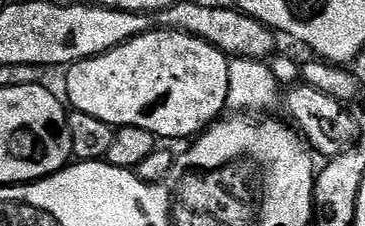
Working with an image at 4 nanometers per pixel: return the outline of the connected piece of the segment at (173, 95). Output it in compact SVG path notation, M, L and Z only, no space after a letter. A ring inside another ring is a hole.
M155 28L152 33L145 33L136 39L132 39L128 43L124 43L120 47L116 47L112 51L108 51L99 57L93 57L87 61L77 61L75 65L69 66L65 70L66 73L66 93L64 92L65 100L68 102L71 110L83 113L84 115L93 115L94 118L100 119L104 123L121 127L127 125L128 127L140 127L144 131L153 133L155 138L162 139L162 137L186 137L185 139L194 139L203 131L210 128L215 121L223 116L222 112L227 112L228 106L226 100L228 99L228 67L230 66L231 58L227 54L221 53L218 48L212 43L208 43L199 37L193 37L187 33L177 33L171 29Z

